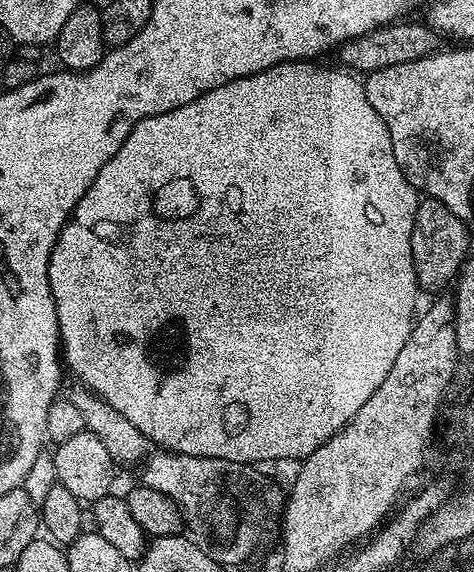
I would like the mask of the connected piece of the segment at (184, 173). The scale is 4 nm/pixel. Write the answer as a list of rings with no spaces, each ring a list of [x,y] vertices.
[[[286,61],[265,71],[257,71],[257,75],[245,75],[241,79],[233,79],[193,99],[193,103],[185,103],[185,107],[177,107],[173,111],[165,111],[161,115],[141,119],[141,123],[137,123],[137,127],[129,131],[117,155],[113,155],[113,159],[109,159],[109,163],[105,163],[105,167],[97,171],[97,179],[93,179],[91,184],[93,187],[111,193],[109,197],[105,197],[107,203],[99,207],[101,211],[95,215],[95,221],[73,231],[73,241],[69,243],[67,251],[53,251],[53,255],[49,255],[49,287],[53,291],[53,303],[59,324],[61,357],[66,368],[70,372],[72,369],[83,380],[80,382],[86,388],[98,397],[102,397],[105,403],[109,403],[109,407],[113,407],[113,411],[119,411],[125,419],[129,419],[129,423],[133,423],[141,431],[141,435],[148,437],[152,446],[160,450],[198,457],[230,457],[232,461],[252,467],[258,466],[260,464],[258,461],[302,462],[304,457],[313,455],[317,447],[321,447],[326,441],[330,441],[333,435],[341,432],[351,422],[353,415],[357,415],[357,411],[365,407],[369,395],[373,395],[373,391],[377,391],[377,387],[385,383],[385,375],[389,375],[389,370],[393,368],[393,362],[397,359],[401,347],[405,347],[405,339],[409,339],[411,326],[417,320],[415,300],[421,297],[421,290],[413,267],[411,232],[421,200],[420,194],[411,186],[409,179],[401,175],[401,167],[397,167],[397,159],[393,155],[393,143],[389,139],[389,131],[381,115],[373,111],[373,103],[369,103],[363,90],[363,81],[342,68],[326,69],[319,64],[323,63]]]

